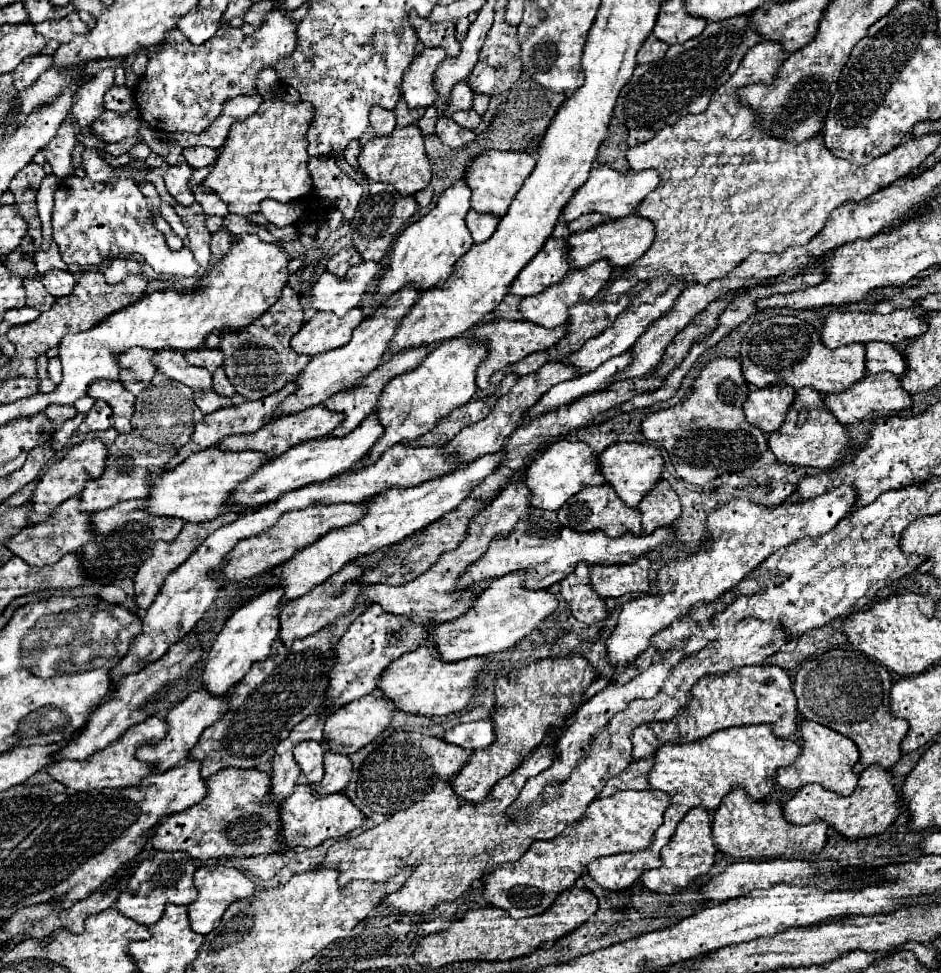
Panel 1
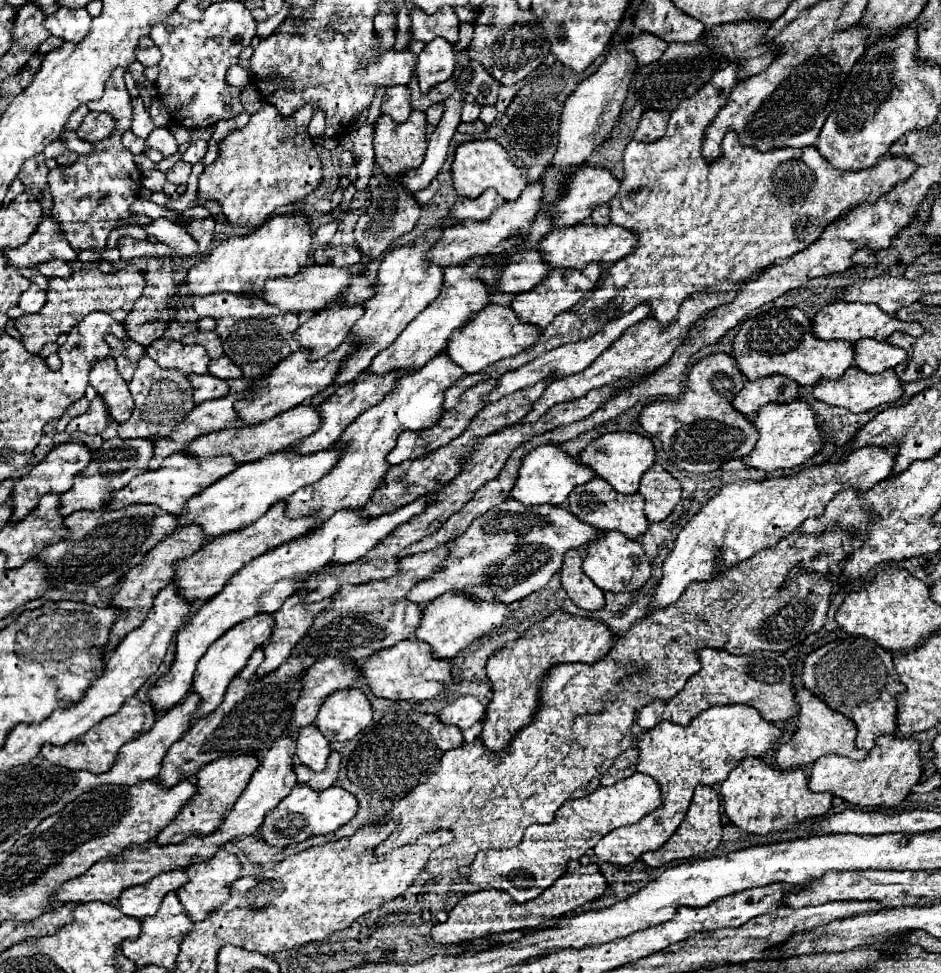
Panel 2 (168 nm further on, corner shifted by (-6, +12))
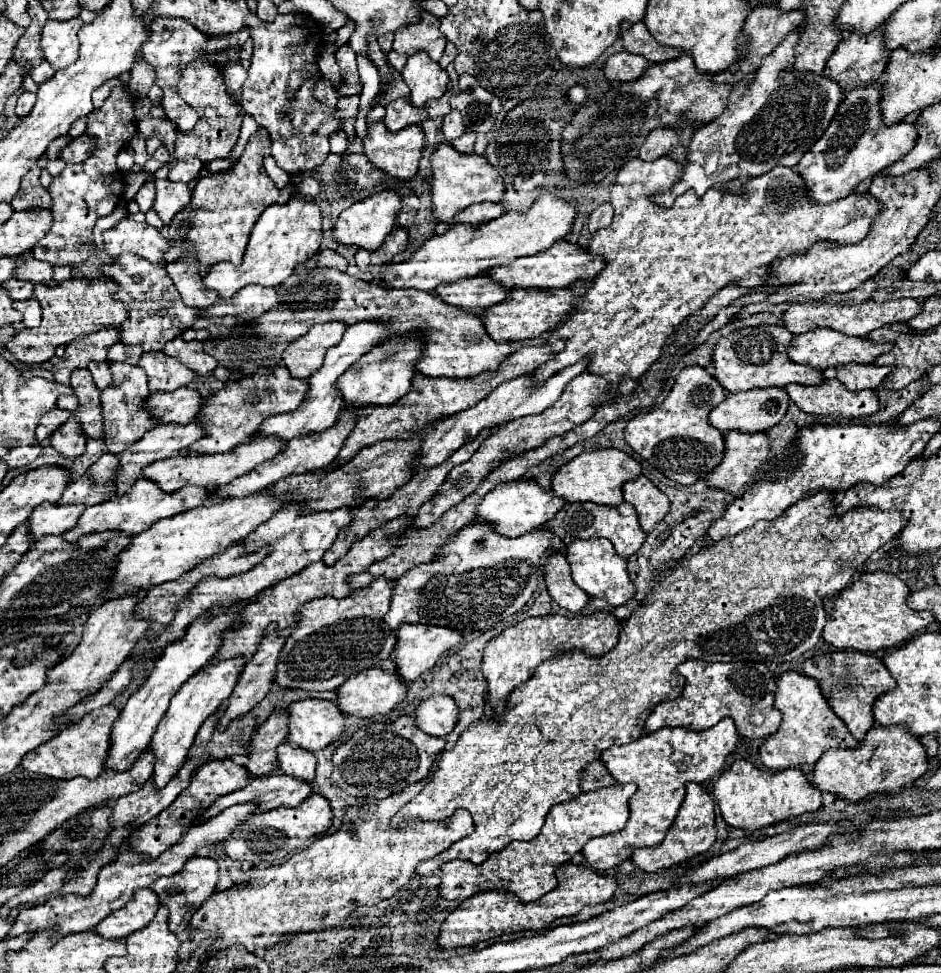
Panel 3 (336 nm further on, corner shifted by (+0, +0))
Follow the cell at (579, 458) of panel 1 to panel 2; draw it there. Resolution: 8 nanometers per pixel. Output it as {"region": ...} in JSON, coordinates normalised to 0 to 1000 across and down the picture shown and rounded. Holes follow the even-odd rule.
{"region":[[[576,457],[574,461],[567,461],[553,474],[550,492],[542,505],[542,511],[553,515],[555,519],[578,519],[578,517],[595,519],[614,498],[621,498],[629,490],[631,490],[629,482],[616,478],[612,470],[601,468],[595,461],[595,457]]]}

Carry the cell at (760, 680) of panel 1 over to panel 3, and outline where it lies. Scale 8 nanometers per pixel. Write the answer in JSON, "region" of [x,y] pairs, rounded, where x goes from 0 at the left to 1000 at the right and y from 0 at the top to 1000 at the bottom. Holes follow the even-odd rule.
{"region":[[[733,677],[721,686],[729,696],[729,706],[721,718],[697,725],[684,743],[689,753],[704,747],[725,747],[731,751],[746,751],[763,743],[767,737],[778,737],[789,757],[812,760],[831,743],[831,733],[823,729],[825,696],[812,681],[752,681],[748,677]]]}

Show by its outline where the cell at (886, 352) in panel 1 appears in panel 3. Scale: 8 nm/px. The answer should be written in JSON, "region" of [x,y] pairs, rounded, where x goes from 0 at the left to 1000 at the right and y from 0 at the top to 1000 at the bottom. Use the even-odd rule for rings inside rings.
{"region":[[[888,375],[888,390],[895,392],[903,402],[914,402],[914,400],[931,400],[937,390],[948,381],[948,375]]]}

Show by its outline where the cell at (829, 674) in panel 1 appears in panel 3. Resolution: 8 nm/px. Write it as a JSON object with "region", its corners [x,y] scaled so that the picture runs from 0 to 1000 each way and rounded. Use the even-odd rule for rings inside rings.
{"region":[[[886,669],[871,675],[863,675],[854,679],[852,692],[869,700],[869,706],[874,714],[878,716],[882,729],[901,745],[903,753],[908,755],[912,764],[916,764],[920,757],[918,753],[929,747],[927,729],[929,729],[931,716],[952,706],[952,700],[946,696],[937,677],[922,671],[914,671],[914,669]]]}

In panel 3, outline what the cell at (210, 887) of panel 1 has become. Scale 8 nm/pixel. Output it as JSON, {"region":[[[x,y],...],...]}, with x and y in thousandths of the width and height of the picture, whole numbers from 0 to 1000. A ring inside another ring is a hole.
{"region":[[[204,881],[193,895],[181,899],[181,901],[170,901],[164,910],[159,910],[159,914],[170,922],[170,928],[179,932],[181,942],[179,942],[179,953],[183,959],[191,961],[198,957],[202,942],[208,938],[208,934],[215,932],[215,928],[219,924],[223,924],[223,920],[230,916],[230,908],[232,908],[232,885],[225,881]]]}

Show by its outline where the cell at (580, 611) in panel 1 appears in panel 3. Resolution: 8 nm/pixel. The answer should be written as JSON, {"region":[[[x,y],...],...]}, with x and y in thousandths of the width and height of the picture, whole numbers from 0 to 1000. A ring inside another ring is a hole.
{"region":[[[589,568],[580,579],[580,603],[587,616],[606,630],[616,630],[625,618],[627,612],[608,597],[606,593],[606,579],[601,577],[599,568]]]}

